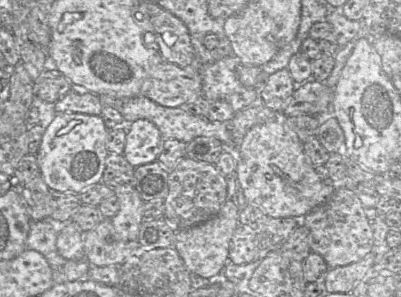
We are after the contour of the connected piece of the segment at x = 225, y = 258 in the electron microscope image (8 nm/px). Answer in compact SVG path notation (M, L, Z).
M226 200L218 214L208 221L176 231L175 250L192 275L211 278L220 274L229 261L229 248L238 227L239 211L233 201Z

